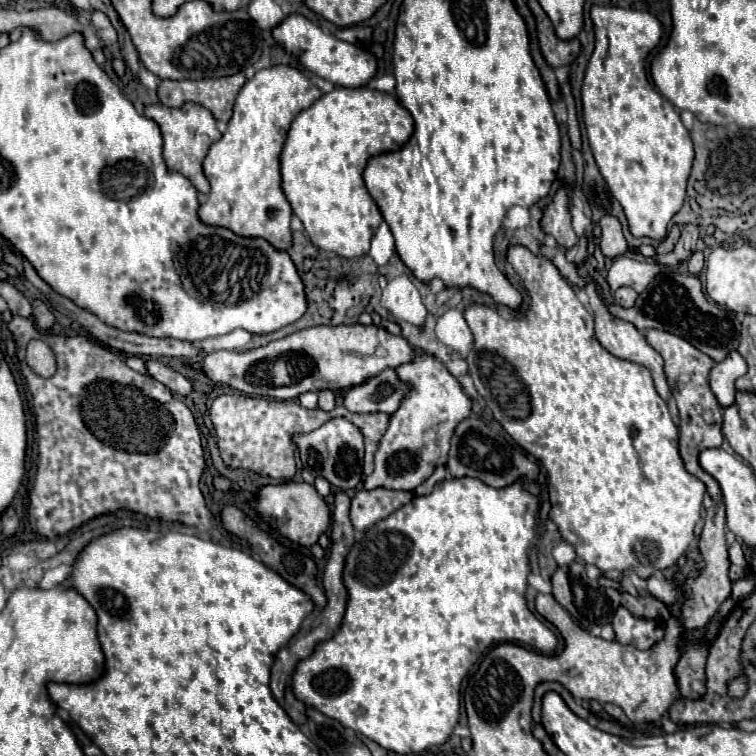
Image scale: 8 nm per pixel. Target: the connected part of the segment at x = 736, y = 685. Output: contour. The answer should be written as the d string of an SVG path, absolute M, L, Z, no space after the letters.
M736 676L728 682L728 696L740 698L746 692L746 676Z

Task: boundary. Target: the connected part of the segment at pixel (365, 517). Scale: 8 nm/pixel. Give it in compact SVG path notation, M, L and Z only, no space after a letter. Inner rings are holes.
M374 488L374 490L358 490L352 498L350 518L352 526L360 532L370 528L374 522L386 518L402 504L412 500L412 492L392 492L388 488Z

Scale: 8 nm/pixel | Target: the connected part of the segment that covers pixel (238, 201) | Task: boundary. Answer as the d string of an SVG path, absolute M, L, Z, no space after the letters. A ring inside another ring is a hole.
M288 66L264 68L244 84L226 132L204 158L204 174L210 182L208 200L198 208L204 224L228 228L244 238L264 238L276 250L292 246L292 208L280 186L280 152L292 120L320 96L308 76Z

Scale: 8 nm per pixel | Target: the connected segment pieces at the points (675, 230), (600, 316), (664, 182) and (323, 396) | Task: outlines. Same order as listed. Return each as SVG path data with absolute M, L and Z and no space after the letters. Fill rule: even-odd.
M672 226L670 234L660 242L660 252L668 252L668 250L672 250L674 244L676 244L676 240L678 240L678 234L680 234L680 226Z
M589 280L584 288L589 297L589 309L594 312L594 322L596 322L596 338L598 342L614 356L622 358L622 360L630 360L630 362L636 362L636 364L642 364L646 366L650 372L652 372L652 378L654 378L654 384L656 384L656 392L668 400L670 398L670 386L666 382L666 376L664 376L664 360L662 356L646 342L644 334L638 332L630 322L624 322L624 320L618 320L614 316L610 316L610 312L604 308L602 300L600 300L599 292L601 287L594 280Z
M592 6L590 16L594 22L596 42L594 54L590 56L586 66L581 90L583 123L590 148L602 178L624 208L632 236L662 240L666 236L668 222L684 202L686 180L694 160L694 148L688 130L680 122L674 106L648 82L644 70L644 60L648 52L660 42L662 28L660 22L648 12L624 10L616 6Z
M320 390L318 392L318 406L322 408L322 410L332 410L334 406L336 406L336 402L334 402L334 392L332 390Z

